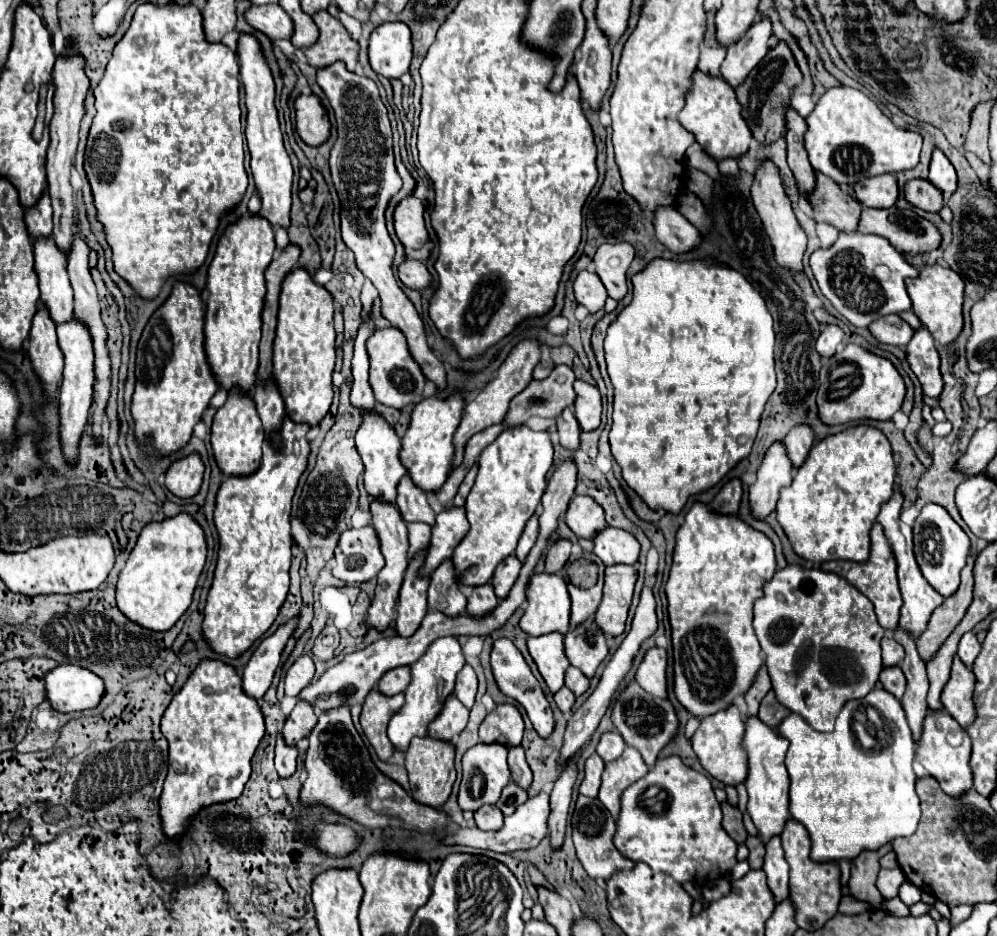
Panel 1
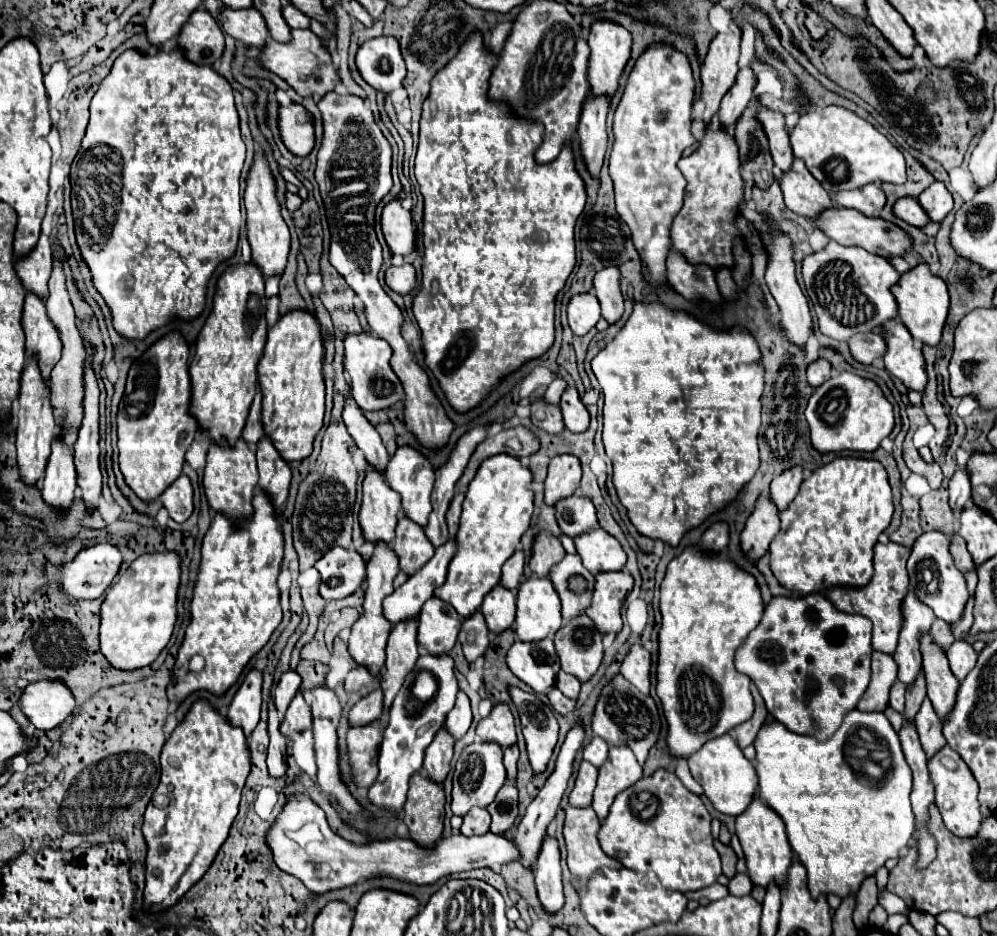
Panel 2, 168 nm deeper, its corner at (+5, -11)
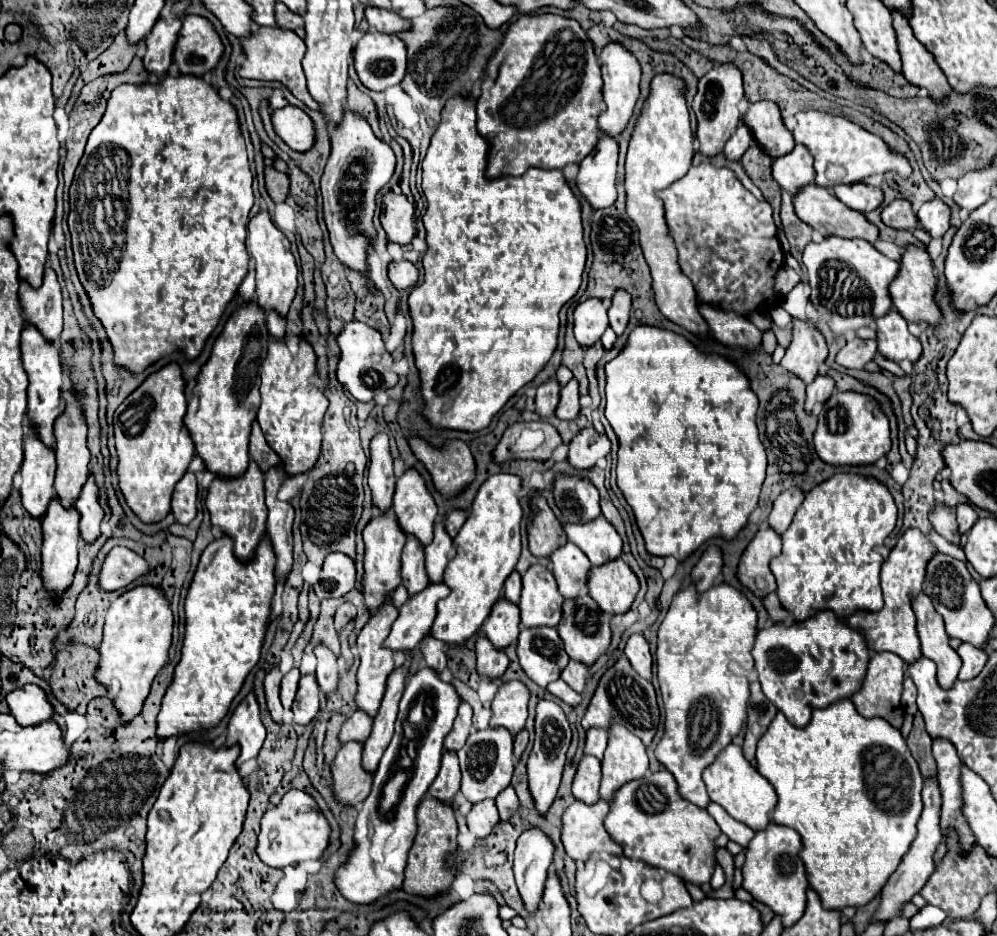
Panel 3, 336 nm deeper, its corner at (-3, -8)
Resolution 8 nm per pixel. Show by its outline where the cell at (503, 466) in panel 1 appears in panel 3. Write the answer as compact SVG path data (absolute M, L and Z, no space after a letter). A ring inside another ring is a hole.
M515 474L489 476L471 506L471 514L459 534L455 536L457 556L449 562L443 582L451 586L451 594L437 604L437 618L431 634L447 644L463 644L469 636L479 632L483 620L489 616L491 606L501 598L505 578L513 572L521 552L521 520L523 506L519 492L523 480Z

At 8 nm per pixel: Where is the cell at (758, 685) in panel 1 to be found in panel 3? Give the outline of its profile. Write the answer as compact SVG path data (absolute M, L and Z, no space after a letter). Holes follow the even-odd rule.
M759 682L751 684L751 702L747 714L749 714L749 722L747 722L743 752L749 762L755 762L755 746L759 738L765 734L765 728L771 724L771 720L777 714L777 708L765 698Z

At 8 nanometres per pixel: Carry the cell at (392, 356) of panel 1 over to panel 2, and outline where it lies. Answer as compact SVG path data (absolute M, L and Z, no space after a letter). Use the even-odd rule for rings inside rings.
M353 333L345 337L345 357L343 357L343 369L349 375L349 387L355 403L363 411L379 411L389 409L393 403L403 401L403 387L399 379L393 375L391 365L391 347L369 333Z

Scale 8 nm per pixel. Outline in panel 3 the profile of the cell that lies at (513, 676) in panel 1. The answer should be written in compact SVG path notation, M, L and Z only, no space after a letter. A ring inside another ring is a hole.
M539 700L537 718L535 718L535 744L533 744L531 758L527 762L527 776L529 776L531 796L541 814L545 814L549 810L549 806L555 798L555 792L559 788L569 742L571 742L571 728L569 728L567 716L561 710L561 706L551 700Z

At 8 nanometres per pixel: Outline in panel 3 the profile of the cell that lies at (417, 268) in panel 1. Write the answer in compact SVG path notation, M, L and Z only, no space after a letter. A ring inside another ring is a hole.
M401 260L401 262L391 262L389 264L389 280L397 290L407 290L413 288L419 280L419 270L415 264Z

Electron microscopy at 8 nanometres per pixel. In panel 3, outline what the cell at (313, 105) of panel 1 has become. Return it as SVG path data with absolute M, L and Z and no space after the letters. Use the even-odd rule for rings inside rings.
M287 104L285 108L277 108L271 114L273 128L277 136L297 152L307 152L315 144L315 124L313 120L297 106Z

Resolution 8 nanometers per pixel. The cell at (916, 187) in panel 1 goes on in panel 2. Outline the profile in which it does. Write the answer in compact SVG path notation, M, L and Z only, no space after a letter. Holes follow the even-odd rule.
M903 197L899 199L895 205L893 205L893 215L903 219L905 223L913 225L913 227L923 227L929 219L927 219L927 213L919 207L917 199L913 197Z

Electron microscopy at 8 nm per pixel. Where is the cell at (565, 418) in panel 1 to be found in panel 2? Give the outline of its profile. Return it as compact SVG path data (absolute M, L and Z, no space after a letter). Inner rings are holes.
M541 397L531 401L531 421L535 427L545 429L547 433L553 433L553 435L557 435L565 429L559 407L545 403L545 399L541 399Z

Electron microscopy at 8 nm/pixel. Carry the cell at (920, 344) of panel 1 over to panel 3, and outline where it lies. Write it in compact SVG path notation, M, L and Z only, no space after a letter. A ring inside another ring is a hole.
M889 310L883 318L877 320L877 344L879 352L893 362L917 362L921 358L921 342L915 338L909 328L905 318L897 310Z

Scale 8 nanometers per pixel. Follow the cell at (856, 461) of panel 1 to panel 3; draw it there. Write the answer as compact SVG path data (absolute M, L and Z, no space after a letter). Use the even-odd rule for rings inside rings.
M837 472L829 480L807 492L803 504L795 512L791 526L783 532L783 550L771 560L771 572L777 578L777 594L781 604L793 612L795 620L805 620L815 610L833 610L841 618L857 610L879 610L883 606L879 570L883 564L881 546L897 524L897 506L889 488L875 476L853 472Z

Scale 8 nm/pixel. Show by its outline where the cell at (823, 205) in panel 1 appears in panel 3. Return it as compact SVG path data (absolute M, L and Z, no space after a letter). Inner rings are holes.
M797 144L793 152L773 160L773 178L783 190L791 194L797 194L809 184L815 184L815 168L807 148Z

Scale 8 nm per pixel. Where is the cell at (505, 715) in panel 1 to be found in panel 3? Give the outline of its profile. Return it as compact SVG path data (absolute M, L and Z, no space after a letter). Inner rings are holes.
M505 682L499 686L493 698L493 716L491 728L507 728L513 736L517 736L525 728L527 720L527 702L529 690L521 682Z

